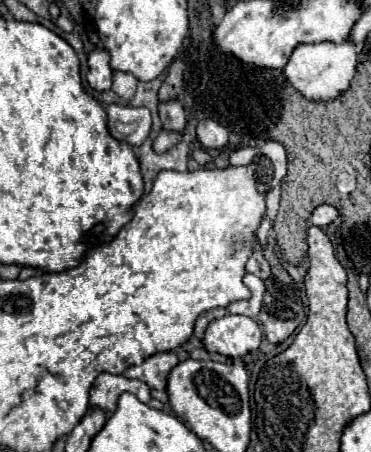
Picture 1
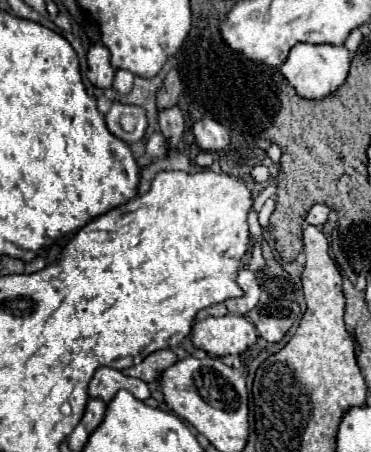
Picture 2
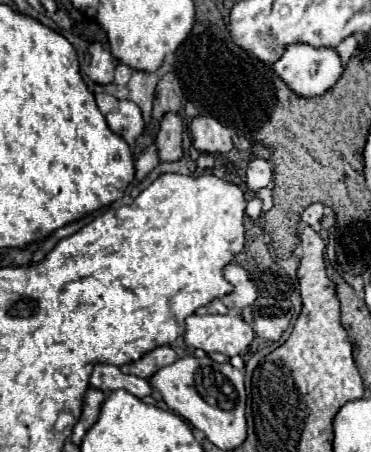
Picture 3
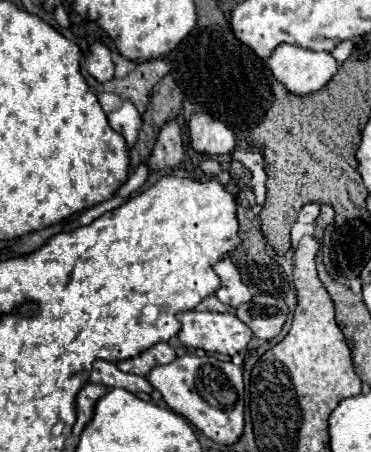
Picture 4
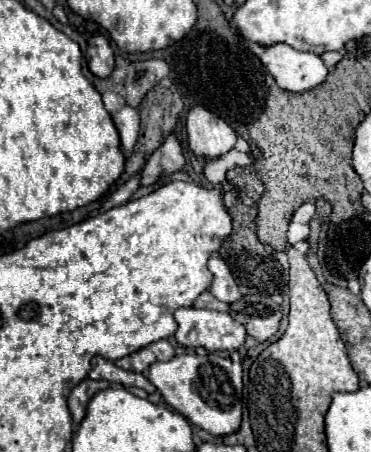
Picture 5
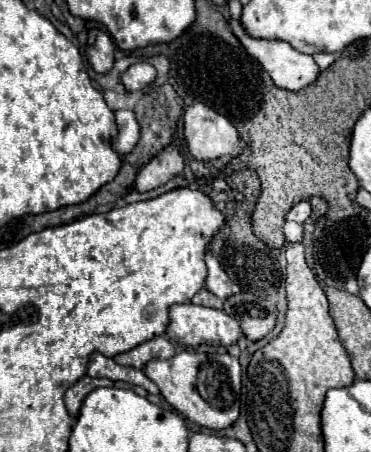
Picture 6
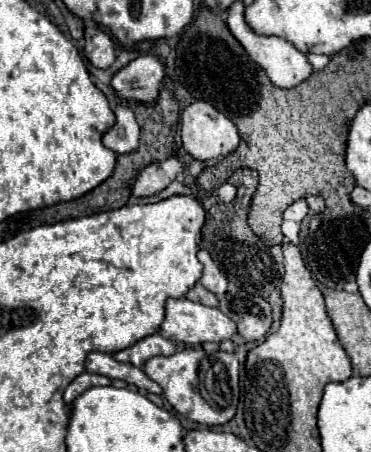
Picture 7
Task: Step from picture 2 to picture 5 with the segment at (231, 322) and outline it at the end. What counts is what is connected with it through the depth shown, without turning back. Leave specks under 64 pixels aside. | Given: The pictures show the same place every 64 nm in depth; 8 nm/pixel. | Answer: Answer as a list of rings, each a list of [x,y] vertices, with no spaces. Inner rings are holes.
[[[178,308],[174,312],[178,322],[176,340],[186,348],[206,348],[206,350],[226,350],[234,352],[244,346],[248,336],[244,324],[236,322],[228,312],[198,310],[198,308]]]

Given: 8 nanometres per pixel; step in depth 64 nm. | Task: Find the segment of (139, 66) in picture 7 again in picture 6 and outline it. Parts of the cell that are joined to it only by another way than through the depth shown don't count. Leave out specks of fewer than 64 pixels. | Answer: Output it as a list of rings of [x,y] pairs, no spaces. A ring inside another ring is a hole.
[[[140,62],[140,64],[130,66],[130,68],[122,74],[122,84],[124,84],[126,90],[130,90],[130,92],[142,92],[148,84],[152,84],[154,76],[156,76],[154,66],[146,64],[146,62]]]

